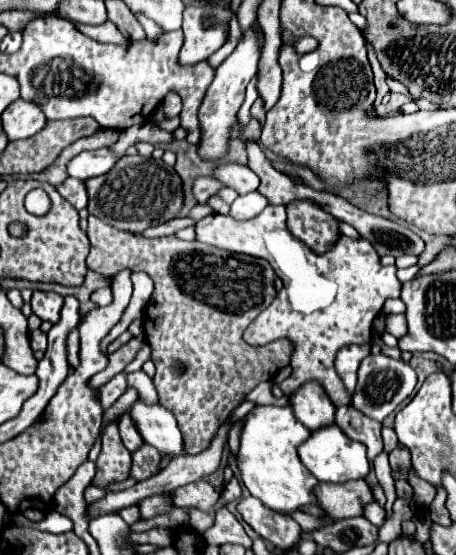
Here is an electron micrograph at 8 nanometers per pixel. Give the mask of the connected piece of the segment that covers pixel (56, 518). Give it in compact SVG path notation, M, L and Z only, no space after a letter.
M51 511L51 513L49 513L43 521L39 521L39 523L31 523L29 519L25 519L25 523L31 525L31 527L35 527L35 529L49 531L49 533L65 533L65 531L71 531L71 529L73 529L73 521L71 521L67 515L59 513L59 511Z

